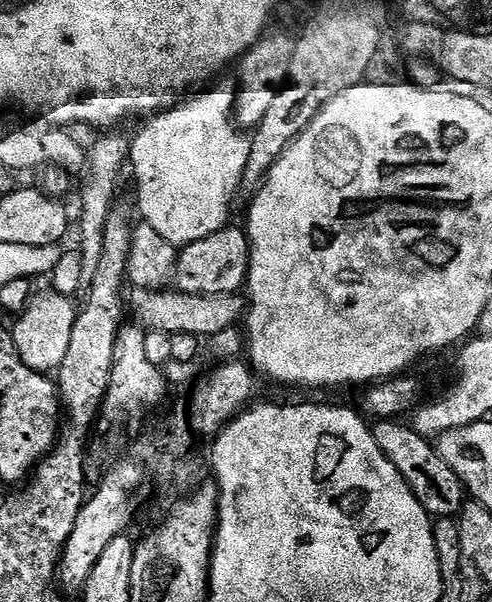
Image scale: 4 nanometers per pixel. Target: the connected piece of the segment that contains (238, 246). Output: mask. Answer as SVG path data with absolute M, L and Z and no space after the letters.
M227 225L224 229L220 229L216 233L212 233L212 237L204 237L195 243L188 243L185 247L181 248L178 253L178 265L174 269L174 278L172 280L173 286L179 291L188 293L189 295L232 295L241 292L246 286L246 278L250 276L250 237L245 230L242 231L235 225Z

